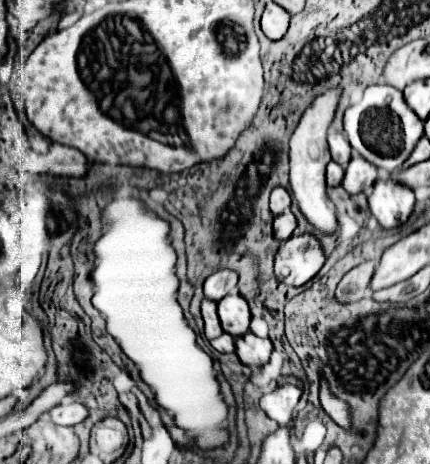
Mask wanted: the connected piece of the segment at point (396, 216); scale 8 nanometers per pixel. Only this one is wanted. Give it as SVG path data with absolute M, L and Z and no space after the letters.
M396 177L378 179L374 191L368 197L370 211L384 229L398 227L408 219L414 209L414 193L406 189Z

